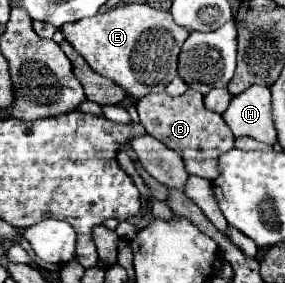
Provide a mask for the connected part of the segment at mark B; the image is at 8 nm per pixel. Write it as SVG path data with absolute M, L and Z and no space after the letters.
M187 90L183 96L175 98L165 92L151 92L137 102L137 112L139 112L139 122L145 126L147 134L161 140L169 150L175 150L183 158L183 162L193 162L185 164L191 176L201 176L209 182L213 182L219 176L217 158L233 148L235 136L225 124L221 114L211 112L203 106L201 92Z

